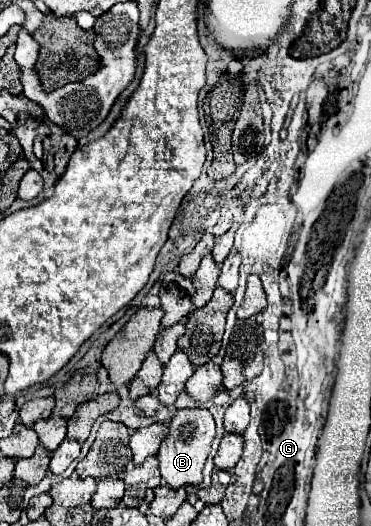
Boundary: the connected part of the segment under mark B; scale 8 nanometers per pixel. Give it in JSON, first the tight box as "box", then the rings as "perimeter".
{"box":[159,408,215,488],"perimeter":[[[183,408],[177,410],[169,424],[169,436],[161,442],[159,448],[159,468],[163,480],[171,488],[181,488],[185,484],[199,484],[203,480],[203,464],[209,456],[211,442],[215,438],[215,420],[205,408]]]}

